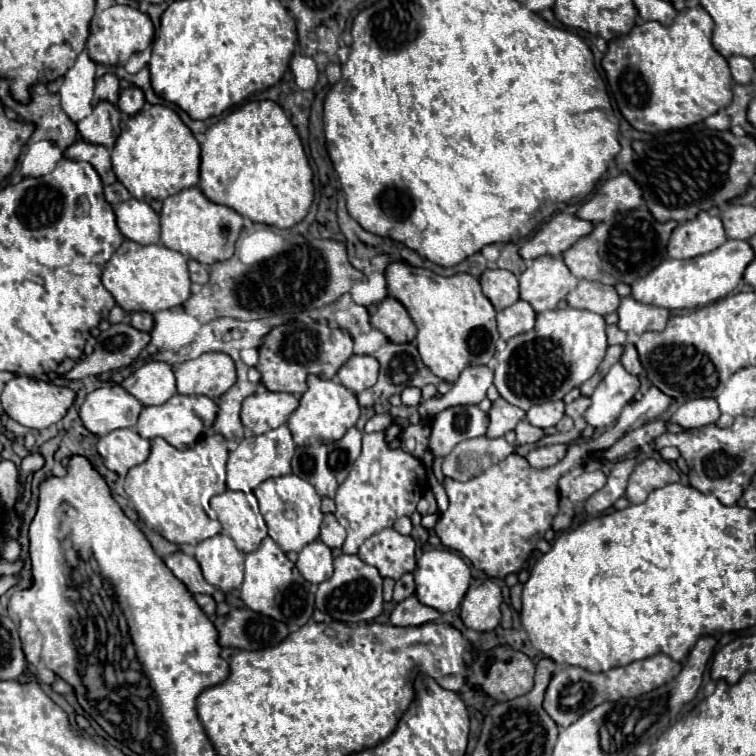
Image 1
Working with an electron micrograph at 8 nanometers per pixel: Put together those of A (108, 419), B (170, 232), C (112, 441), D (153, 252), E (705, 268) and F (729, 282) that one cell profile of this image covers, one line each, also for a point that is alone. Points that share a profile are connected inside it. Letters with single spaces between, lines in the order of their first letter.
A
B
C
D
E F

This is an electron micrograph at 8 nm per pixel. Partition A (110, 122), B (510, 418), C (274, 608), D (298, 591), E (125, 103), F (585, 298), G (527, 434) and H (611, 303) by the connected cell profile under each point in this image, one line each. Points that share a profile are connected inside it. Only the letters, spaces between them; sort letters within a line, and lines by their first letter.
A
B
C D
E
F H
G

